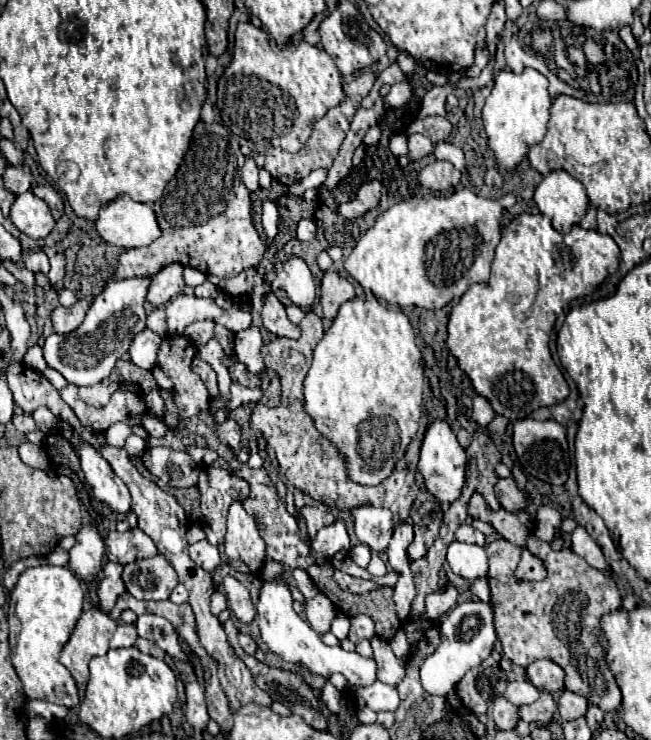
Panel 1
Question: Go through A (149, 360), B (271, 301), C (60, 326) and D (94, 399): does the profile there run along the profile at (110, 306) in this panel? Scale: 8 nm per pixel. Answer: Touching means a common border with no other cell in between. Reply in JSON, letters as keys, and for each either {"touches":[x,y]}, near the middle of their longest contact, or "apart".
{"A":{"touches":[134,336]},"B":"apart","C":{"touches":[78,325]},"D":{"touches":[90,384]}}

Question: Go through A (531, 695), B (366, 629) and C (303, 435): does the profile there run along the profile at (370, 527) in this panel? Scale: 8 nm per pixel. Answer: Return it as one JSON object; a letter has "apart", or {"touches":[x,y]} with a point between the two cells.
{"A":"apart","B":"apart","C":{"touches":[377,505]}}

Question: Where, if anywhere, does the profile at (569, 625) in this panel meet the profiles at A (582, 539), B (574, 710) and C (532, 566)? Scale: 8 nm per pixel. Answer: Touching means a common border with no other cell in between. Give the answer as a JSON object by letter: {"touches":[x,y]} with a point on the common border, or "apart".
{"A":{"touches":[588,562]},"B":{"touches":[578,693]},"C":{"touches":[538,558]}}

